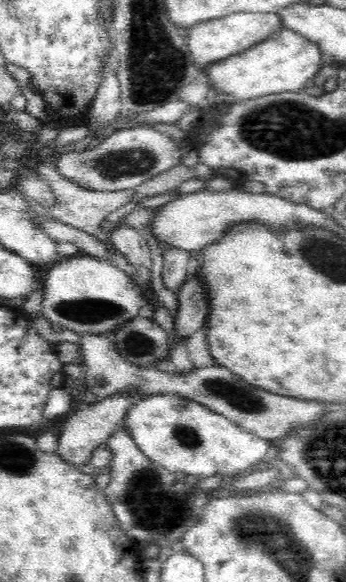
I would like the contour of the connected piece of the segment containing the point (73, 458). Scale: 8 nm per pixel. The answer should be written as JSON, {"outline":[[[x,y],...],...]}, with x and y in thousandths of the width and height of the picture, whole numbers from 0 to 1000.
{"outline":[[[332,675],[301,686],[283,686],[263,698],[228,701],[223,708],[197,711],[194,718],[173,730],[173,751],[168,753],[168,782],[199,797],[228,802],[240,797],[260,797],[263,784],[275,770],[292,768],[321,746],[358,729],[358,722],[384,704],[393,691],[408,687],[408,675]]]}

